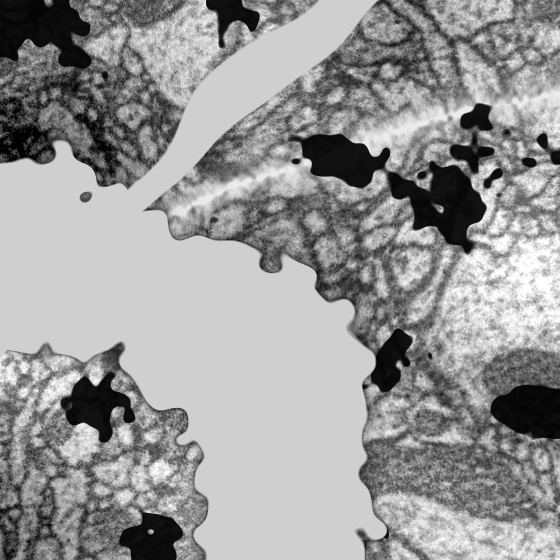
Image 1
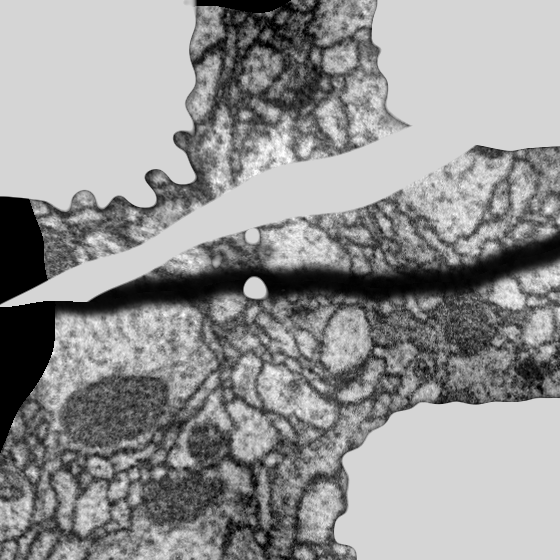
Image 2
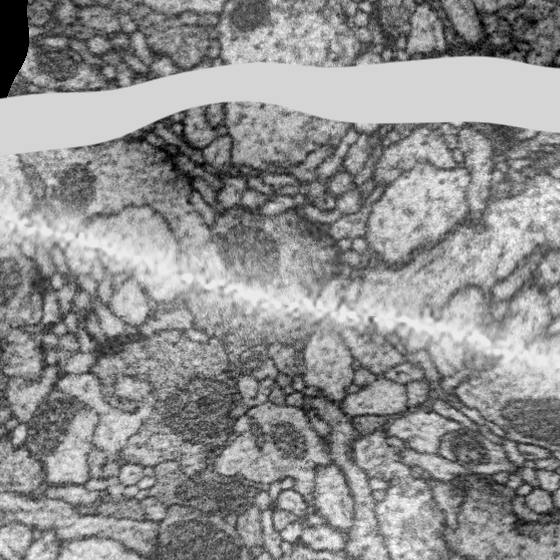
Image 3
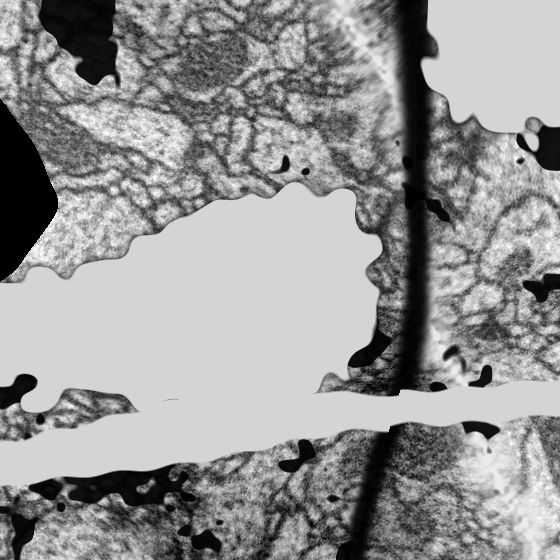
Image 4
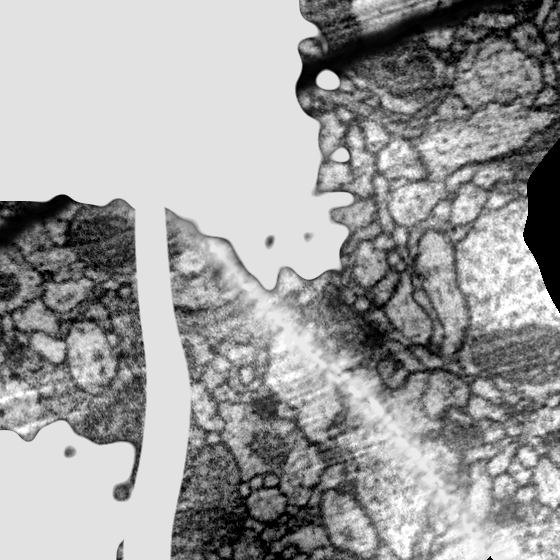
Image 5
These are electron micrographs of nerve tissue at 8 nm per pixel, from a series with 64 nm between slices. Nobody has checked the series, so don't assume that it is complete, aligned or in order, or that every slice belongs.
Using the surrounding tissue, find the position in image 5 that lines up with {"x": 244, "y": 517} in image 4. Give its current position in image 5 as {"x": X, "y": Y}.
{"x": 384, "y": 469}

